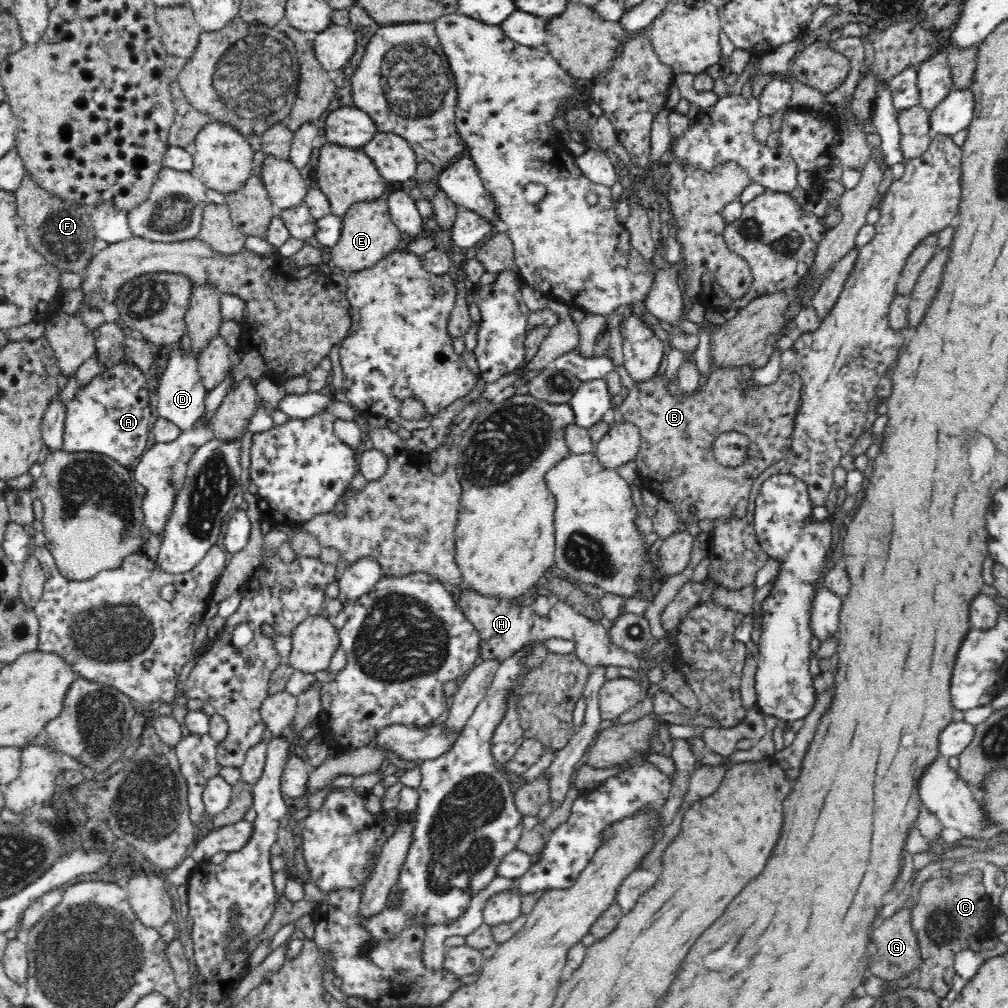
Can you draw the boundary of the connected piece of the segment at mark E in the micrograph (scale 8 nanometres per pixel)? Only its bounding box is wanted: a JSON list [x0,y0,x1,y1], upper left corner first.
[330,197,406,274]

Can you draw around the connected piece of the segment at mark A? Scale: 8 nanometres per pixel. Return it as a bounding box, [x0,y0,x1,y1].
[61,361,150,470]

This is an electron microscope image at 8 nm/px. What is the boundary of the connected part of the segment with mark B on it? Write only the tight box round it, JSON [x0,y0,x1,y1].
[614,366,800,523]

